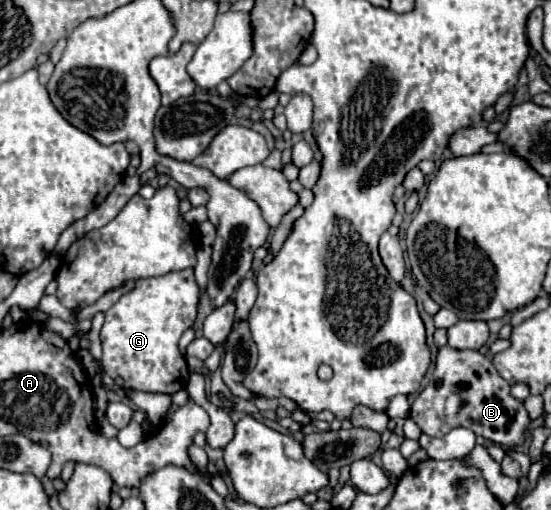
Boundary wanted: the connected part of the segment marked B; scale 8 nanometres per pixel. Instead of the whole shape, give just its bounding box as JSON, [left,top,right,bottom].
[409,346,529,448]

